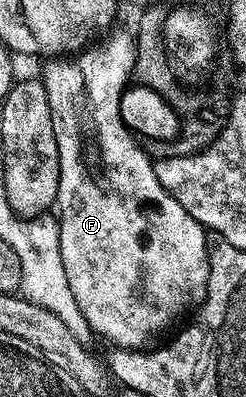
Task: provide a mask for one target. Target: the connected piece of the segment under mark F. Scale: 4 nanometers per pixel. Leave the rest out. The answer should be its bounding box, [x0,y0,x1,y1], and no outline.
[49,40,209,350]

